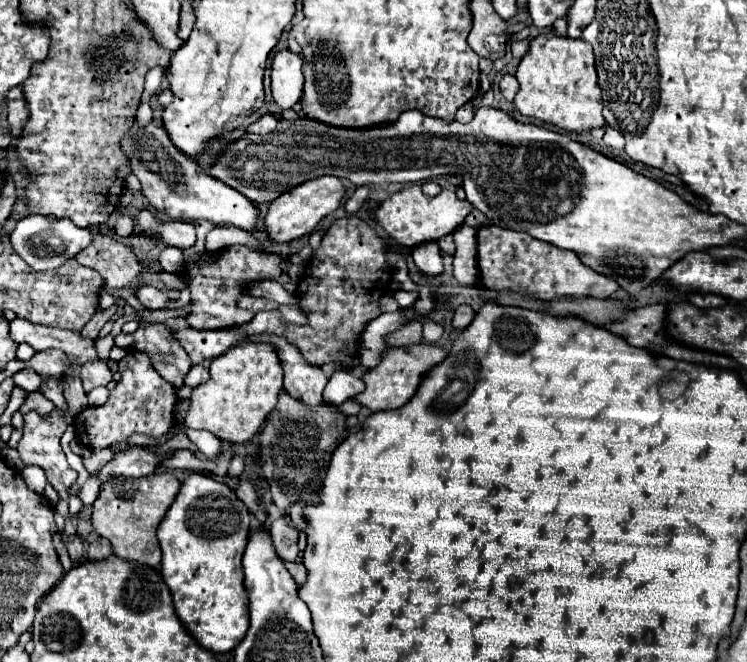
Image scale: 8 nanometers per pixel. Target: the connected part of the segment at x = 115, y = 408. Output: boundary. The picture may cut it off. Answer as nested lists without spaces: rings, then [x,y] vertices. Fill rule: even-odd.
[[[129,348],[127,354],[119,360],[119,374],[121,380],[111,390],[109,400],[103,406],[89,406],[77,414],[75,430],[81,444],[115,444],[125,442],[133,434],[163,438],[175,426],[175,386],[159,376],[151,364],[149,354]]]

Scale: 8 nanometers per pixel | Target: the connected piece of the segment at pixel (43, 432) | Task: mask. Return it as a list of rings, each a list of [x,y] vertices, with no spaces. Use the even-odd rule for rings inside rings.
[[[53,408],[47,416],[41,416],[37,412],[29,412],[25,416],[25,434],[23,434],[17,451],[19,452],[21,459],[27,466],[29,464],[35,464],[35,466],[41,466],[47,474],[47,480],[53,484],[53,488],[59,492],[60,499],[66,500],[69,503],[70,517],[65,520],[65,528],[62,533],[62,542],[67,548],[68,544],[72,541],[77,533],[76,528],[72,524],[72,518],[79,513],[83,508],[83,503],[79,497],[72,497],[67,493],[71,482],[77,478],[77,472],[67,464],[67,458],[65,458],[65,452],[61,448],[61,436],[65,434],[67,430],[67,422],[65,422],[65,416],[61,410]]]

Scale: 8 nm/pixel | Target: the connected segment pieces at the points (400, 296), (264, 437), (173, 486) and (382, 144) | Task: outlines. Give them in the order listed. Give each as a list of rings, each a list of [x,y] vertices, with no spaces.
[[[397,290],[395,292],[389,293],[393,299],[395,299],[401,308],[408,308],[414,304],[414,302],[419,297],[419,291],[404,291],[404,290]]]
[[[287,392],[279,394],[279,402],[267,416],[267,424],[261,434],[263,476],[269,482],[273,502],[279,510],[287,512],[293,502],[313,494],[323,484],[331,452],[345,438],[345,432],[345,414],[331,404],[309,408]]]
[[[155,472],[137,480],[113,478],[113,482],[101,486],[101,492],[93,504],[91,524],[99,536],[113,544],[115,556],[157,568],[161,562],[157,526],[163,520],[167,508],[173,504],[179,488],[181,482],[175,478],[175,474],[167,472]]]
[[[477,108],[475,112],[475,118],[469,122],[469,124],[461,124],[461,122],[447,122],[443,118],[433,118],[433,116],[427,116],[427,114],[421,114],[419,110],[405,110],[401,112],[401,116],[395,120],[395,122],[385,122],[385,124],[379,124],[379,126],[371,126],[371,128],[341,128],[341,126],[331,126],[331,124],[325,124],[325,122],[319,122],[319,120],[313,120],[313,118],[297,118],[297,120],[285,120],[285,118],[279,118],[279,124],[277,124],[277,130],[271,132],[271,134],[245,134],[243,138],[235,140],[235,142],[229,142],[225,146],[225,150],[217,156],[215,164],[209,166],[209,174],[221,182],[225,182],[227,186],[235,188],[237,192],[241,192],[243,196],[247,196],[249,200],[257,202],[257,204],[271,204],[275,198],[279,198],[279,194],[299,186],[301,182],[307,182],[311,178],[319,178],[319,176],[325,176],[325,174],[331,174],[331,176],[339,176],[339,178],[349,178],[353,184],[361,186],[361,184],[375,184],[375,186],[387,186],[387,184],[409,184],[409,182],[421,182],[421,180],[429,180],[429,178],[437,178],[441,176],[441,170],[455,170],[457,174],[463,176],[463,190],[467,194],[467,200],[477,208],[481,210],[487,220],[495,226],[501,226],[501,228],[511,228],[511,230],[517,230],[517,232],[527,232],[531,234],[533,238],[539,238],[539,240],[545,240],[545,242],[551,242],[559,248],[565,248],[565,250],[573,250],[579,254],[581,262],[585,262],[585,266],[601,272],[601,274],[607,274],[611,278],[617,280],[617,284],[621,288],[625,288],[631,296],[639,294],[641,288],[653,284],[655,280],[661,278],[663,270],[667,270],[669,266],[673,266],[673,262],[677,262],[679,258],[683,258],[685,254],[689,252],[697,252],[697,250],[709,250],[711,246],[725,246],[725,232],[729,232],[729,218],[723,216],[723,214],[709,214],[709,212],[701,212],[697,210],[695,206],[687,204],[677,192],[673,190],[667,190],[665,186],[661,186],[659,182],[643,176],[643,174],[637,174],[633,172],[631,168],[595,152],[593,148],[581,144],[581,142],[575,142],[571,140],[567,134],[559,134],[559,132],[553,132],[553,130],[547,130],[543,126],[535,126],[535,124],[521,124],[517,120],[513,120],[509,114],[505,114],[503,110],[497,110],[497,108]]]

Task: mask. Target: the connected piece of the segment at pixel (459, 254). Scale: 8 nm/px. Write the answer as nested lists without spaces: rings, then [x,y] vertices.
[[[467,224],[459,226],[459,228],[453,232],[453,240],[455,240],[455,246],[457,246],[457,250],[455,250],[455,256],[453,256],[453,276],[457,278],[457,282],[461,282],[461,284],[469,284],[469,286],[477,284],[477,280],[479,280],[476,237],[477,230],[475,228],[471,228],[471,226],[467,226]]]

